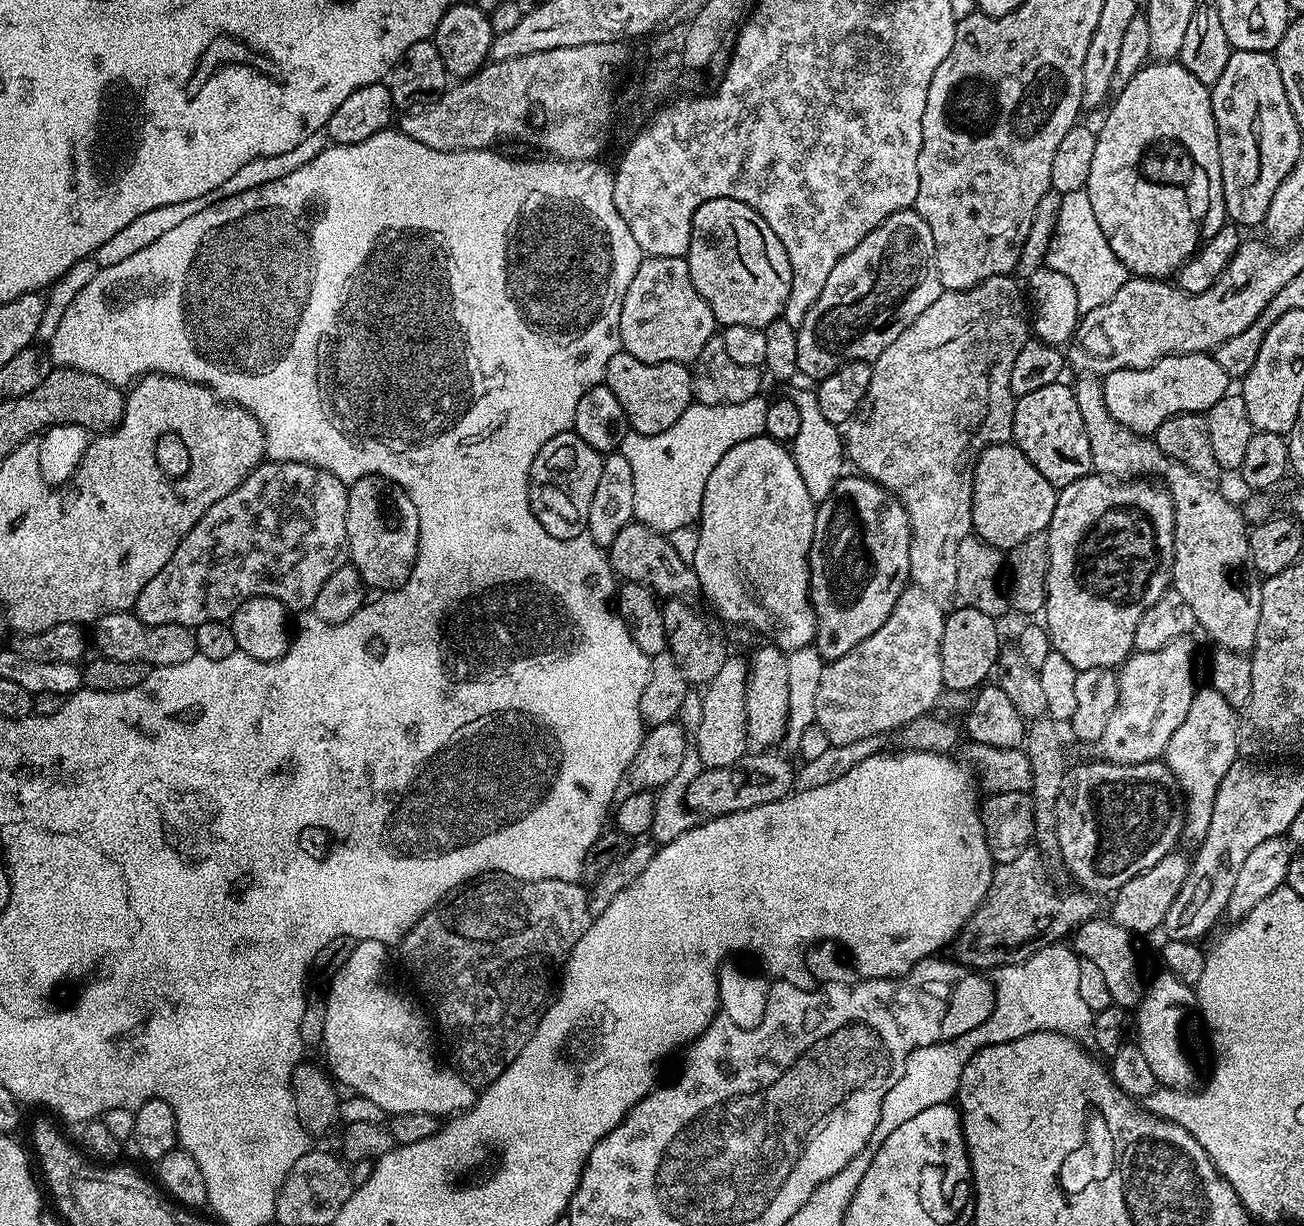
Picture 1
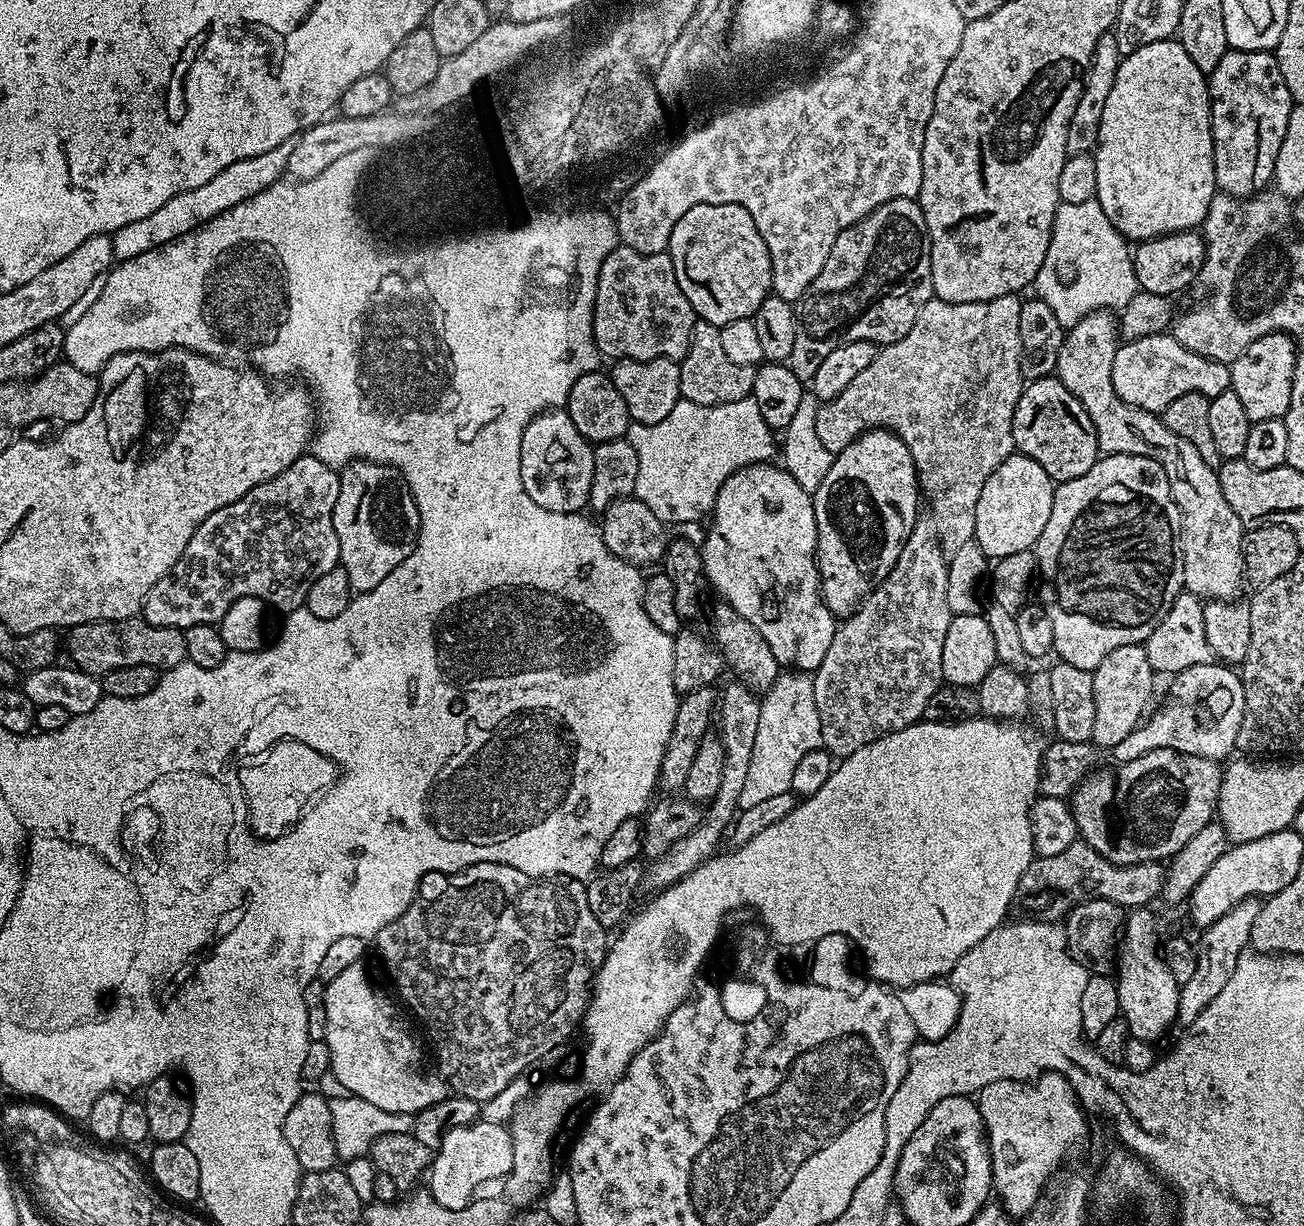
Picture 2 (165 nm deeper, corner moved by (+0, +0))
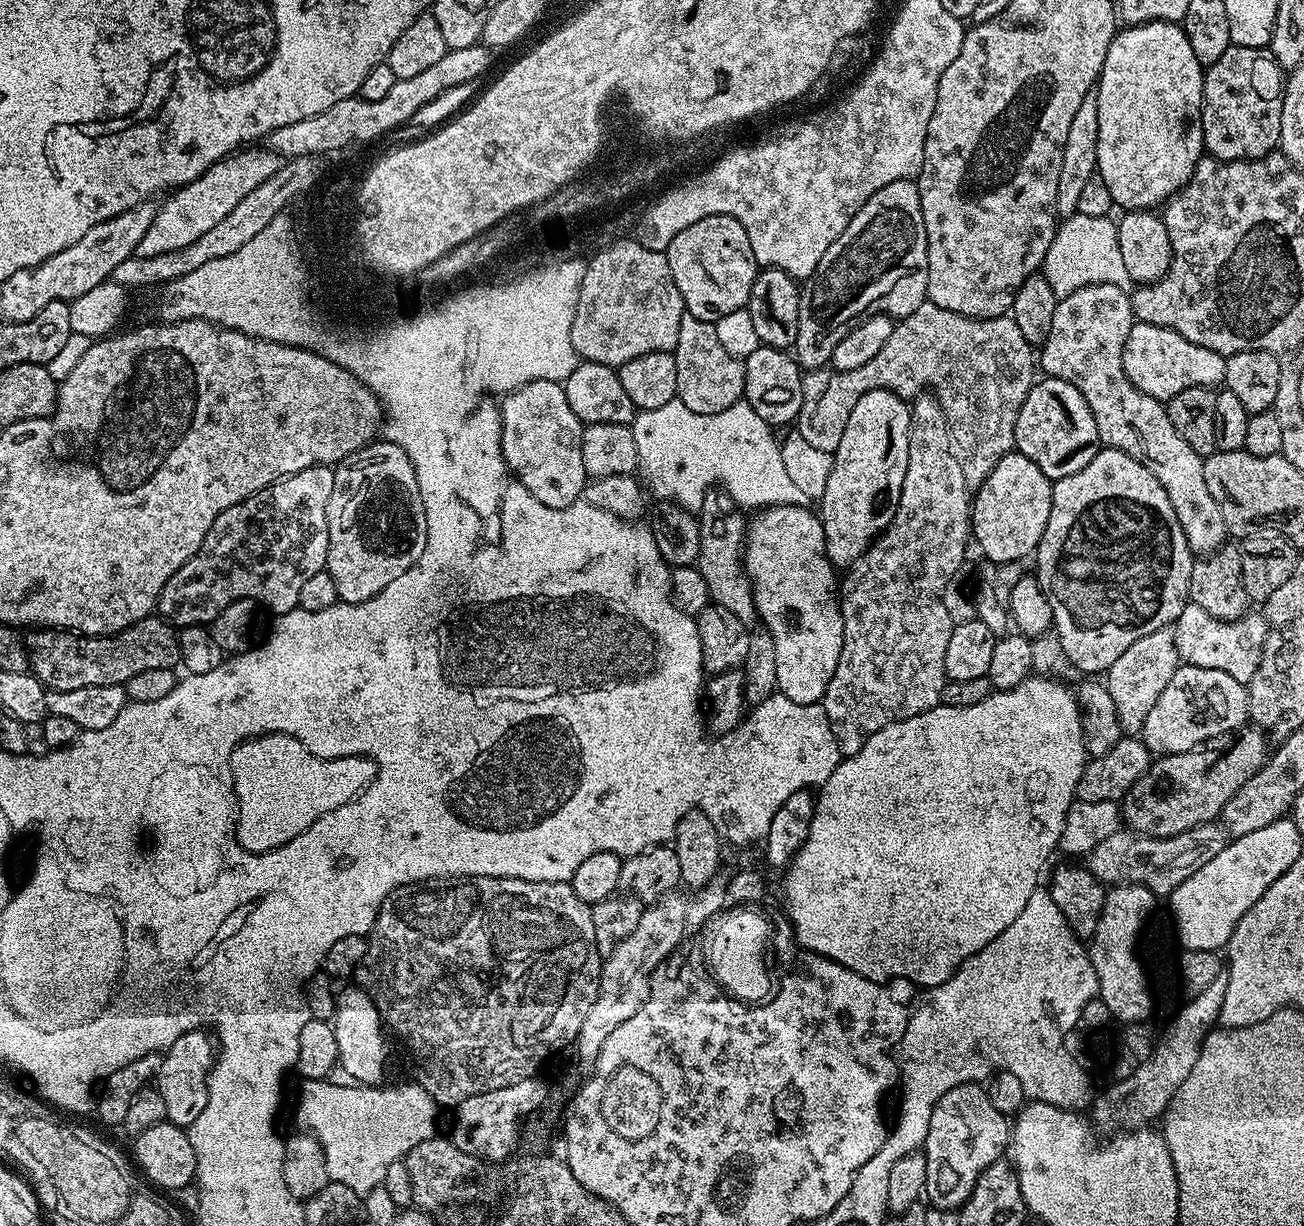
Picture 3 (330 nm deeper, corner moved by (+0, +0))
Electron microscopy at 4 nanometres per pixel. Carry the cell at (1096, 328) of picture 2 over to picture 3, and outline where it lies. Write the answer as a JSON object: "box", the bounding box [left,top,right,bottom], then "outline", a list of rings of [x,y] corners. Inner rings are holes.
{"box":[1038,284,1225,550],"outline":[[[1095,284],[1094,286],[1086,286],[1082,290],[1076,290],[1074,294],[1063,297],[1057,303],[1054,310],[1054,322],[1050,326],[1050,334],[1048,341],[1045,342],[1038,352],[1038,368],[1045,377],[1055,378],[1057,380],[1065,380],[1070,382],[1070,386],[1074,386],[1078,390],[1078,394],[1082,394],[1082,398],[1086,398],[1086,402],[1090,406],[1090,414],[1094,414],[1094,422],[1098,426],[1098,434],[1100,435],[1101,445],[1105,448],[1119,448],[1120,451],[1130,454],[1130,458],[1134,458],[1138,462],[1142,462],[1142,466],[1146,466],[1150,470],[1150,474],[1154,474],[1154,478],[1158,478],[1158,482],[1162,482],[1162,490],[1166,490],[1166,498],[1170,498],[1170,506],[1174,506],[1174,514],[1178,518],[1178,526],[1184,531],[1184,538],[1188,543],[1188,547],[1193,550],[1208,550],[1217,543],[1220,532],[1225,531],[1224,519],[1218,510],[1218,502],[1214,502],[1214,497],[1210,494],[1210,489],[1206,486],[1206,478],[1204,477],[1204,461],[1198,455],[1194,454],[1194,450],[1190,450],[1190,446],[1186,446],[1186,442],[1182,439],[1182,434],[1178,434],[1178,430],[1174,430],[1168,417],[1168,409],[1161,401],[1150,398],[1150,394],[1142,394],[1142,390],[1138,390],[1134,386],[1134,382],[1130,382],[1130,378],[1126,378],[1126,370],[1122,366],[1122,354],[1126,346],[1126,338],[1130,334],[1134,317],[1132,315],[1132,302],[1129,293],[1118,290],[1118,286],[1113,284]]]}

